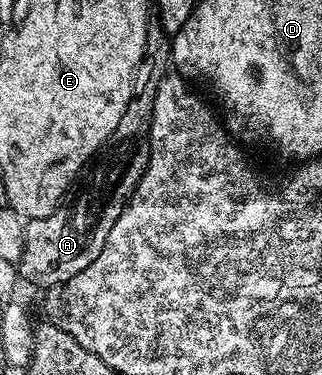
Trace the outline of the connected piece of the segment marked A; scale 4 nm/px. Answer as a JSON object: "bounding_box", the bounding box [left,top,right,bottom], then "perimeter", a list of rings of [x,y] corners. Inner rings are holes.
{"bounding_box":[19,86,154,289],"perimeter":[[[150,86],[142,91],[140,88],[134,94],[119,125],[99,152],[99,158],[96,160],[97,171],[90,173],[89,187],[98,191],[105,200],[94,211],[85,211],[85,191],[77,185],[68,192],[67,201],[62,202],[46,219],[30,219],[25,223],[23,257],[19,264],[22,280],[26,279],[42,289],[60,287],[62,283],[75,277],[75,273],[83,273],[83,269],[87,269],[87,265],[91,265],[91,261],[99,257],[107,241],[107,233],[111,233],[111,225],[119,221],[119,213],[123,213],[129,203],[129,198],[149,163],[149,126],[153,116],[153,93],[154,88]]]}

